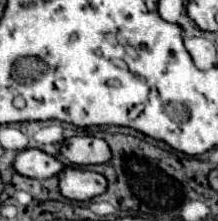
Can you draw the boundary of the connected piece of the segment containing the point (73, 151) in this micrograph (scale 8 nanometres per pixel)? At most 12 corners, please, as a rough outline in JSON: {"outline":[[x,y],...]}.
{"outline":[[94,136],[64,140],[60,154],[68,164],[110,160],[108,144]]}

